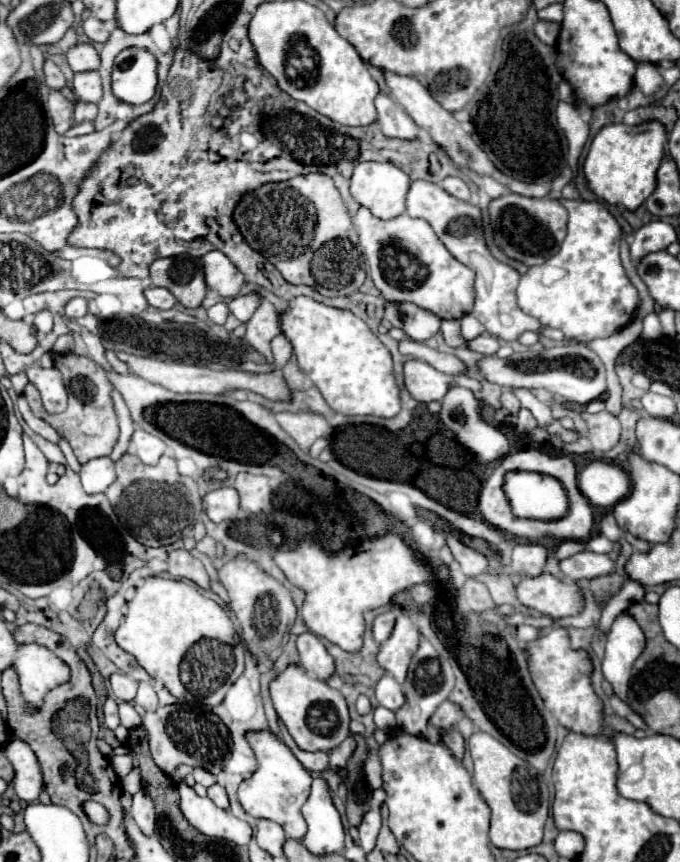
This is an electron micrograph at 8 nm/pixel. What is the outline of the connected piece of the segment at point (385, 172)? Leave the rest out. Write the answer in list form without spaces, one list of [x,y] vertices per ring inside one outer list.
[[[361,162],[353,170],[351,178],[351,196],[365,208],[371,210],[373,216],[381,220],[391,220],[401,214],[405,214],[405,196],[411,186],[409,176],[399,170],[393,164],[381,164],[381,162]]]

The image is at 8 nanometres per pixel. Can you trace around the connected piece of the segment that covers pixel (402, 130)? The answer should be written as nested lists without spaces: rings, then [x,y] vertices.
[[[379,94],[375,106],[377,106],[377,124],[387,138],[415,140],[419,136],[417,124],[407,116],[407,112],[393,98]]]

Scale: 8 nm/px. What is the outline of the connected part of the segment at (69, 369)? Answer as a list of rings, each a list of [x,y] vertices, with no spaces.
[[[57,354],[57,356],[53,356],[53,366],[59,368],[59,372],[65,380],[69,406],[61,414],[45,412],[45,408],[41,404],[31,400],[33,396],[37,396],[37,388],[33,384],[27,384],[25,396],[27,396],[27,402],[33,410],[33,414],[43,418],[47,424],[51,424],[59,434],[63,434],[67,438],[67,442],[71,444],[71,448],[81,464],[85,464],[93,458],[109,456],[117,438],[119,438],[119,424],[117,424],[117,414],[113,410],[111,384],[107,380],[105,370],[97,362],[93,362],[91,358],[77,356],[77,354]]]

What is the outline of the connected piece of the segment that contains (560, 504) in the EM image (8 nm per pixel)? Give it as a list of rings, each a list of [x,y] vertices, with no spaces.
[[[509,472],[505,476],[505,494],[517,518],[557,520],[569,506],[561,484],[535,472]]]

